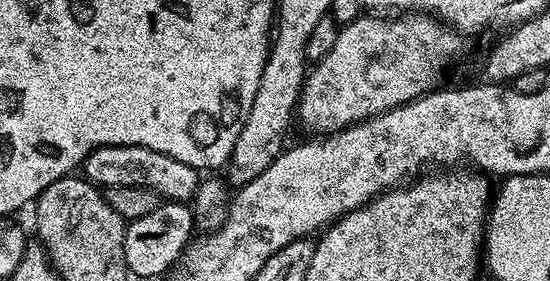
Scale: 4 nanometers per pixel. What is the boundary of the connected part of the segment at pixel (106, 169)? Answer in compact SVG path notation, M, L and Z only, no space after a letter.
M105 146L96 148L86 157L80 167L87 182L99 188L107 186L135 186L148 188L158 194L159 199L172 202L186 202L193 199L200 181L199 171L188 164L180 164L180 160L172 160L172 156L164 156L164 152L152 152L152 148L143 146Z

